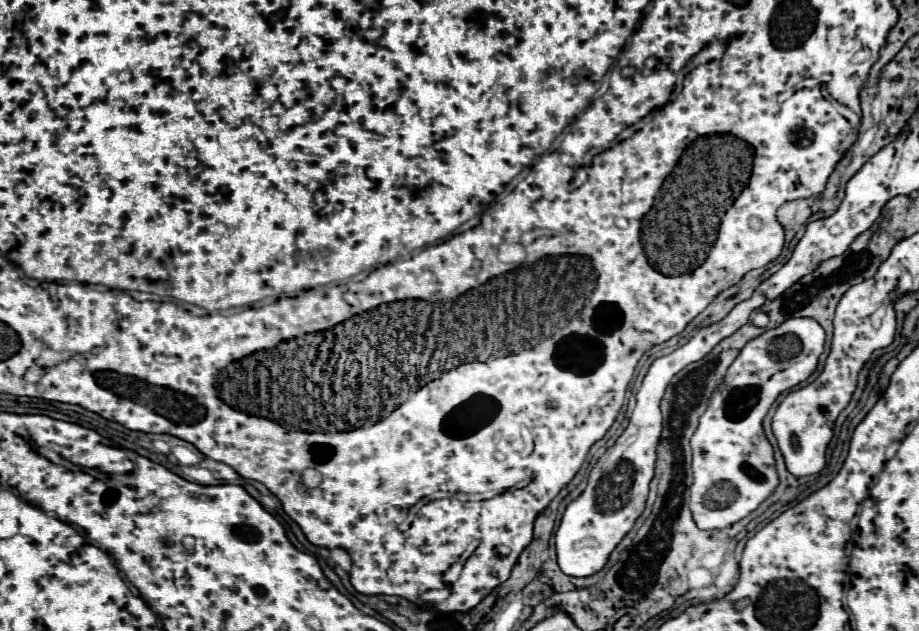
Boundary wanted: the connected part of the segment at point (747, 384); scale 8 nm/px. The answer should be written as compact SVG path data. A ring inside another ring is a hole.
M791 317L783 325L751 339L729 365L723 383L715 387L707 411L699 417L699 427L691 437L695 481L689 509L699 529L723 529L737 523L773 493L779 479L773 447L763 435L761 421L781 391L799 385L815 371L823 345L825 331L815 319ZM721 481L733 487L713 487Z

